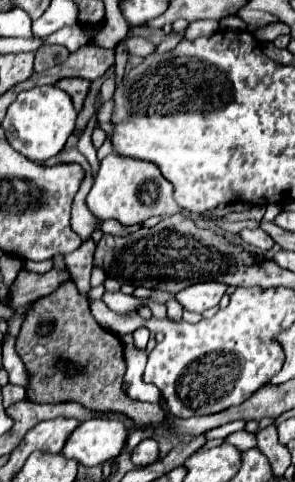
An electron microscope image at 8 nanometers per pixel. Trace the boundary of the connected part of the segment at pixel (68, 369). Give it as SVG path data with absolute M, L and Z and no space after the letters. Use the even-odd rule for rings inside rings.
M69 280L65 284L61 284L53 294L37 300L23 326L21 326L21 332L17 336L17 354L19 358L23 360L25 368L27 368L27 374L29 374L29 382L27 382L27 400L31 402L37 402L37 404L61 404L61 402L79 402L83 408L87 410L93 410L93 412L99 412L99 414L109 414L109 412L119 412L127 418L133 420L135 428L145 428L145 426L153 426L153 424L159 424L165 420L165 414L161 410L159 404L145 404L145 402L137 402L137 400L131 400L123 390L121 390L121 380L123 380L123 374L125 374L125 358L123 358L123 346L119 342L119 338L115 334L111 334L109 330L101 328L95 318L91 316L89 312L89 302L87 298L83 298L77 290L77 286ZM53 322L53 330L45 336L39 334L39 326L41 324L49 324ZM35 346L43 346L45 348L45 354L43 356L37 356L33 352Z

